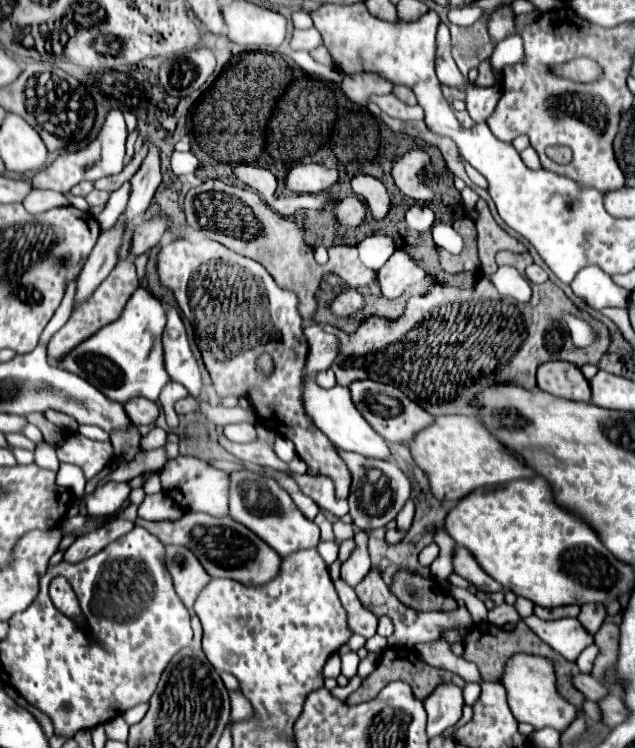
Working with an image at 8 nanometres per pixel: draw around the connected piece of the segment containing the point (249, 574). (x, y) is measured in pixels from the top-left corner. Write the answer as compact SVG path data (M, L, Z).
M184 511L184 515L176 521L146 521L138 517L136 525L150 531L164 545L188 547L212 577L228 577L242 585L262 585L274 579L280 571L282 559L276 555L276 551L272 551L272 547L268 547L258 535L246 527L240 527L240 523L230 517L216 519L206 513Z

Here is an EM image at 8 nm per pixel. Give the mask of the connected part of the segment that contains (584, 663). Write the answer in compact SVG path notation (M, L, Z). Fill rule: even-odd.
M594 643L580 653L580 657L576 659L576 663L578 663L578 667L580 667L582 673L590 673L592 671L592 665L594 665L596 655L598 655L598 647Z

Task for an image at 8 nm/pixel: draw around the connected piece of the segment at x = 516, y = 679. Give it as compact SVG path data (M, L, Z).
M520 653L520 655L514 655L512 659L508 659L504 677L502 677L502 685L506 687L508 707L510 707L512 715L518 721L534 725L536 729L554 727L556 731L564 731L568 727L568 723L572 723L572 719L578 713L578 709L574 705L570 705L556 689L554 663L540 655Z

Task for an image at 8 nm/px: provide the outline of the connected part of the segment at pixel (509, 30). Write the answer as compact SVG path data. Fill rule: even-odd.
M509 6L496 8L489 14L487 28L495 45L516 32L515 17Z

